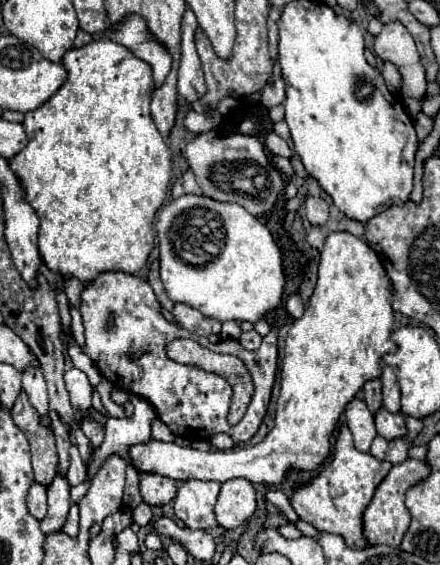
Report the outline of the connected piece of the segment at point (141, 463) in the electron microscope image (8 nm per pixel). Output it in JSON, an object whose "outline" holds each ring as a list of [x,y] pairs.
{"outline":[[[331,232],[321,250],[319,278],[315,292],[309,300],[309,308],[303,318],[295,320],[287,334],[285,358],[281,368],[281,394],[277,400],[277,416],[273,430],[257,446],[243,446],[231,450],[209,450],[201,452],[197,448],[183,448],[175,442],[157,442],[141,444],[131,448],[131,460],[137,470],[155,472],[159,476],[169,476],[173,480],[215,480],[225,482],[233,478],[247,478],[253,484],[281,486],[289,472],[313,472],[331,456],[331,438],[339,424],[339,418],[345,406],[357,396],[365,382],[381,376],[381,358],[385,352],[395,350],[391,340],[393,328],[393,308],[391,308],[393,288],[391,280],[377,256],[377,252],[363,240],[347,232]]]}

